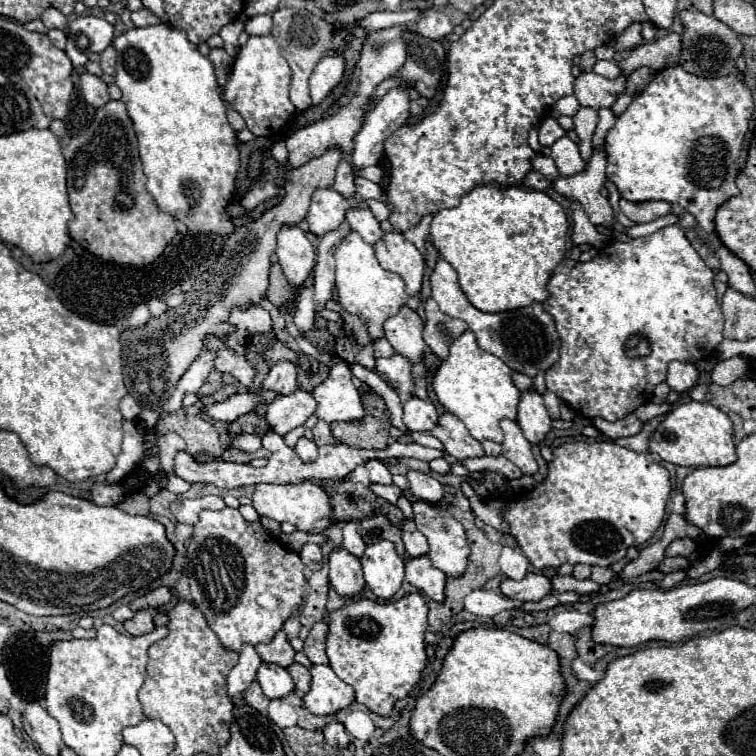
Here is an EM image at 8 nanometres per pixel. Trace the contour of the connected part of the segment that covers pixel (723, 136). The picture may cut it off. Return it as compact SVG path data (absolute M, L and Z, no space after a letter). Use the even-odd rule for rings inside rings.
M680 65L662 69L616 119L614 127L606 135L610 181L626 201L642 203L662 199L672 205L680 205L698 219L702 233L708 235L714 231L714 215L718 207L740 193L734 181L738 175L742 139L748 131L748 117L752 117L752 111L752 91L734 75L704 79L686 73Z

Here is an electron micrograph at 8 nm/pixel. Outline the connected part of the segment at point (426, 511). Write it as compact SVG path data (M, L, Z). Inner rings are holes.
M416 501L412 507L414 507L414 523L416 523L418 531L422 531L424 537L428 539L428 545L430 545L428 557L432 559L434 567L444 571L448 577L462 575L464 569L466 569L468 553L470 553L464 527L442 505L432 505L432 503L426 503L426 501Z

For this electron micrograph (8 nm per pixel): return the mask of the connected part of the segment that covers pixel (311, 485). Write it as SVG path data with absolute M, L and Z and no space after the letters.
M304 481L300 485L260 483L260 485L256 485L256 491L252 493L252 507L260 515L266 515L278 523L288 521L288 523L296 525L296 529L302 529L302 531L318 531L320 533L332 525L332 521L330 521L332 509L328 503L328 495L314 481Z

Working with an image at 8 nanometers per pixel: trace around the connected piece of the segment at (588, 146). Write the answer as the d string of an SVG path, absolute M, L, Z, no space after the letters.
M580 107L578 113L572 117L574 119L574 129L580 137L580 155L584 161L590 161L592 157L592 133L596 129L596 123L598 123L598 111L596 109L590 109L590 107Z

